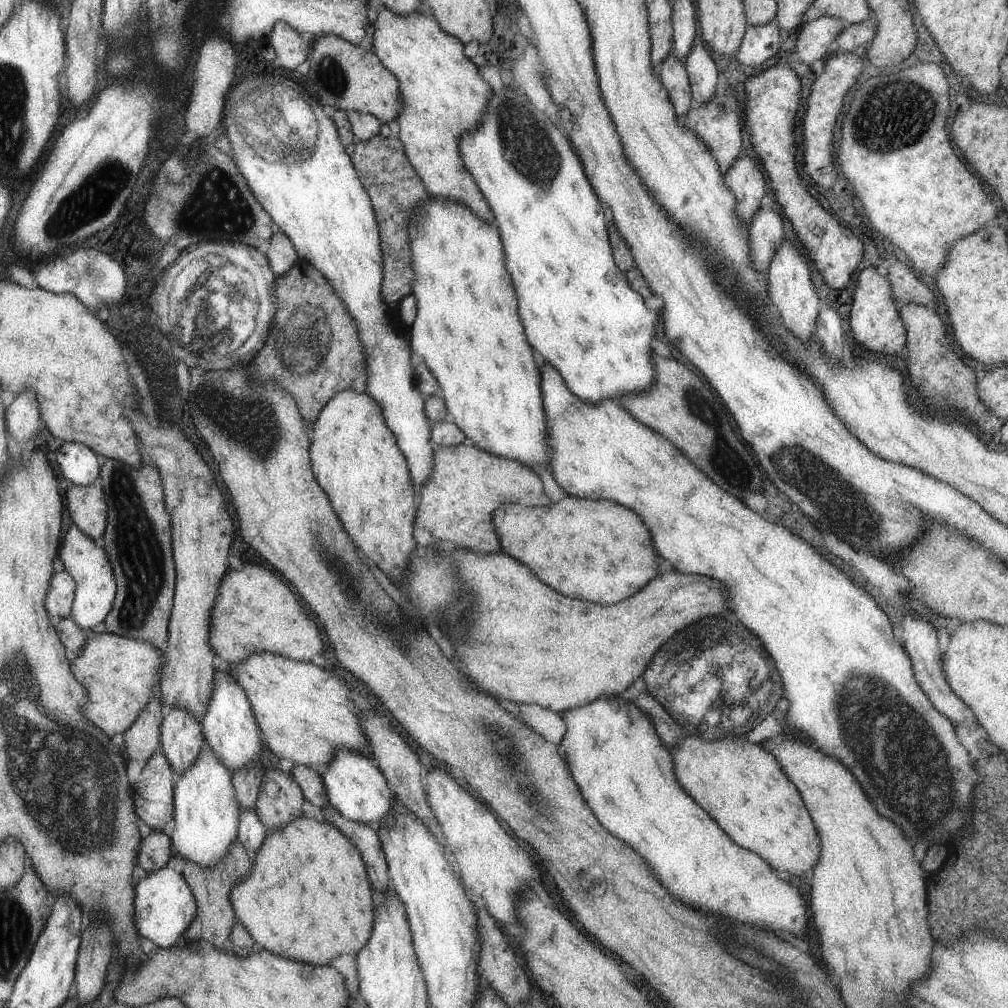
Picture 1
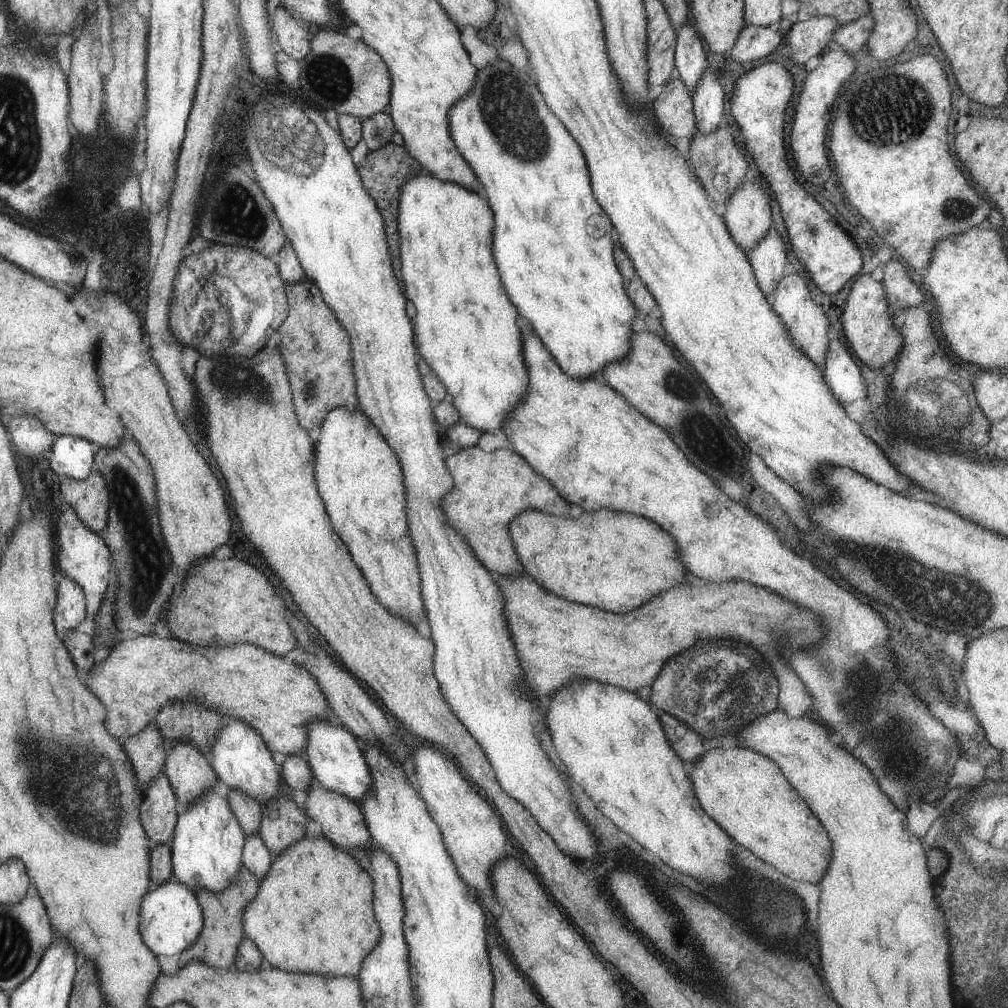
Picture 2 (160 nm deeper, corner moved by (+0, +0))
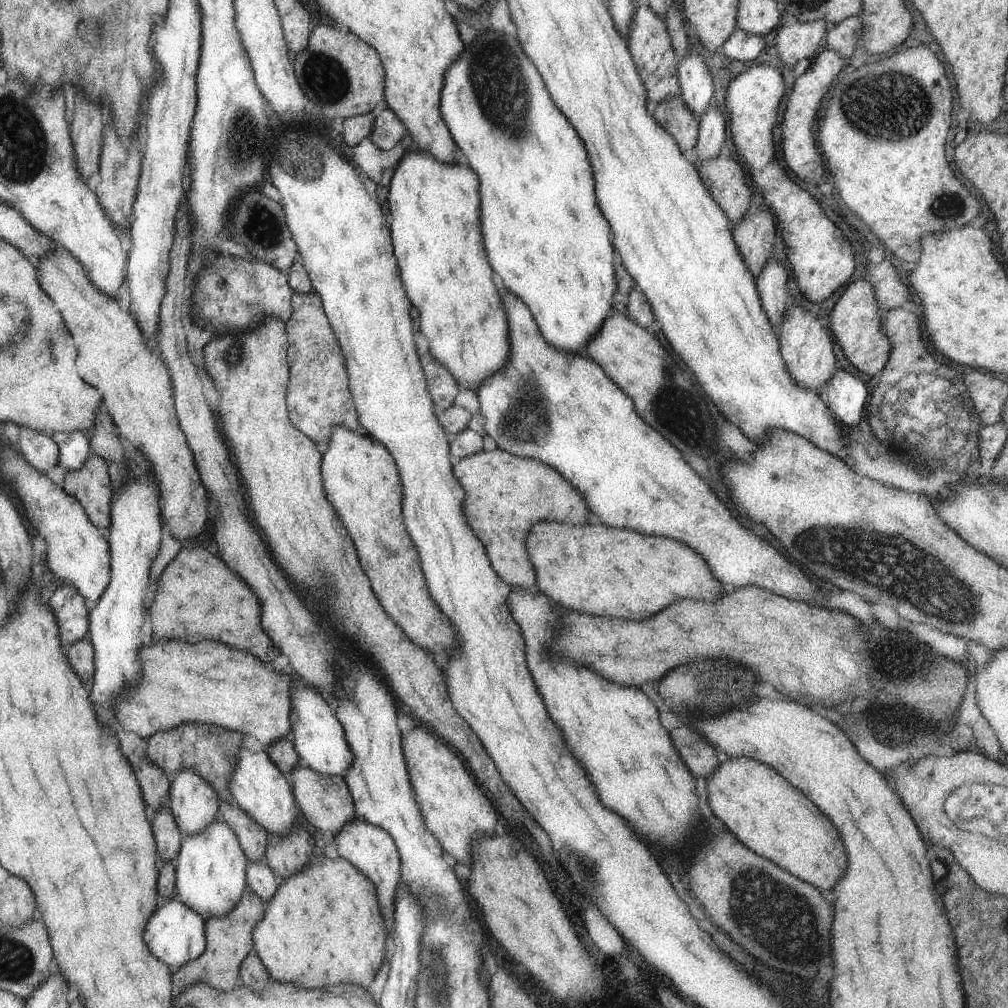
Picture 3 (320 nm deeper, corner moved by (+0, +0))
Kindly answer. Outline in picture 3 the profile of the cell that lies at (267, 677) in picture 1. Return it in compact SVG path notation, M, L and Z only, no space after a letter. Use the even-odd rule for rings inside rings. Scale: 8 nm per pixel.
M206 639L197 643L185 643L177 640L156 641L152 646L146 645L141 650L141 678L136 685L131 685L126 692L115 702L117 709L115 710L114 722L120 730L128 730L134 732L141 738L147 740L157 732L171 731L182 723L197 722L206 723L207 725L216 725L231 731L239 732L241 735L252 736L264 745L264 750L272 746L273 742L281 740L281 738L289 738L288 734L292 732L291 714L293 710L292 703L292 686L294 686L293 676L290 673L281 673L274 670L268 670L263 667L263 662L251 655L249 652L246 654L244 651L239 651L237 648L226 646L224 643L211 641Z

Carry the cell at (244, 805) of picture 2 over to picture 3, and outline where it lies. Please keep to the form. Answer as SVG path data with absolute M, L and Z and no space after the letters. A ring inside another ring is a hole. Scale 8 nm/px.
M226 800L220 801L217 816L232 829L250 863L264 860L270 835L265 828L254 822L240 807L232 806Z

